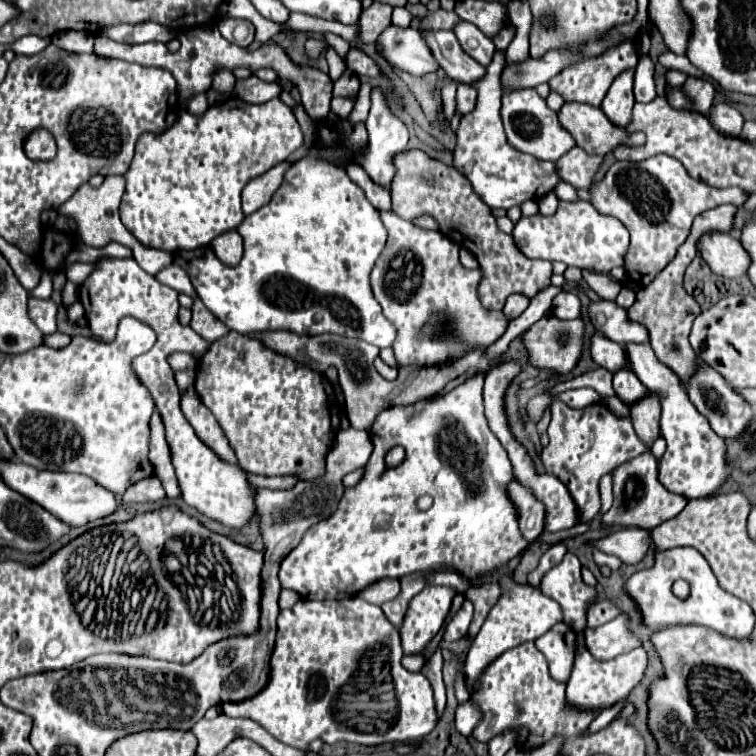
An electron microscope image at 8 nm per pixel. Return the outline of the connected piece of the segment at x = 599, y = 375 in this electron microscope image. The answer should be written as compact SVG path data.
M596 368L596 370L590 370L578 378L572 378L572 380L566 380L566 382L560 382L556 384L550 394L556 396L560 392L566 392L570 388L584 388L584 386L590 386L594 388L602 398L608 398L608 396L614 396L614 388L612 388L612 374L606 370L606 368Z

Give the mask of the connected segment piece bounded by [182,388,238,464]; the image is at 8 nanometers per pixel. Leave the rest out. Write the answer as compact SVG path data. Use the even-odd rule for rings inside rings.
M190 388L186 394L182 394L182 412L184 412L186 420L192 424L198 438L210 450L214 450L218 454L218 458L222 458L224 462L230 462L230 464L238 464L234 450L230 448L228 440L224 438L222 426L218 424L218 420L214 420L214 414L200 402L194 388Z

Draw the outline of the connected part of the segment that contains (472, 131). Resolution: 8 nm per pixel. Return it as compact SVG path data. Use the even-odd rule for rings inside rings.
M496 52L486 76L474 84L478 90L478 104L472 114L462 116L458 126L458 144L454 150L454 168L460 170L472 184L474 192L490 206L490 208L512 208L526 200L538 202L538 198L552 192L562 178L552 162L542 162L534 156L522 154L516 150L504 134L502 116L500 116L500 98L502 84L500 74L504 68L504 52Z

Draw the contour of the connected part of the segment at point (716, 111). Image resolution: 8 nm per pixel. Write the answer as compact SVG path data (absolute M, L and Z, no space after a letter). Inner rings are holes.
M726 102L712 106L708 112L708 118L714 124L714 128L724 136L738 136L744 124L742 114L732 104L726 104Z

